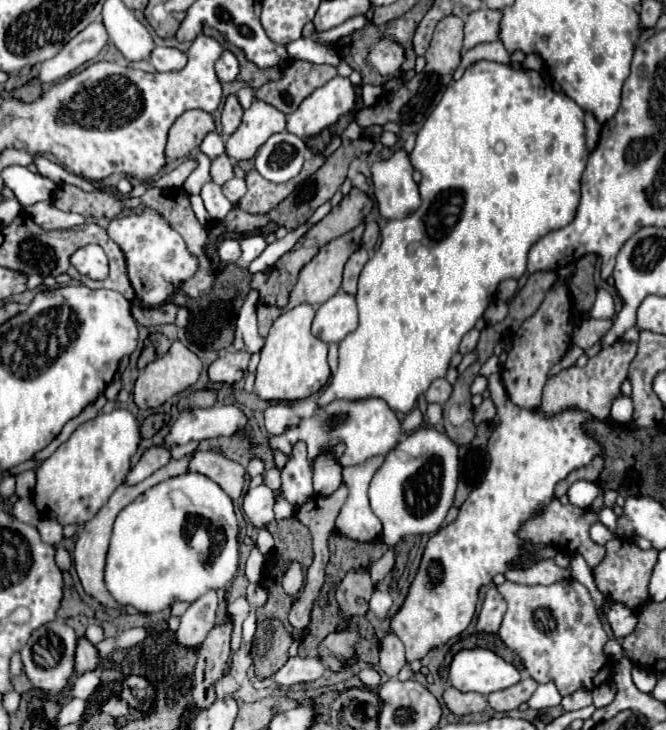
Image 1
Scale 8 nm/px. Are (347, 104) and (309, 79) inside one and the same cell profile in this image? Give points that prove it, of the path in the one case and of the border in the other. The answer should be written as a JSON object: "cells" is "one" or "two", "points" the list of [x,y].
{"cells":"two","points":[[286,115],[292,114],[307,96],[310,96],[317,88],[321,88],[321,86],[324,86],[329,80],[338,75]]}

